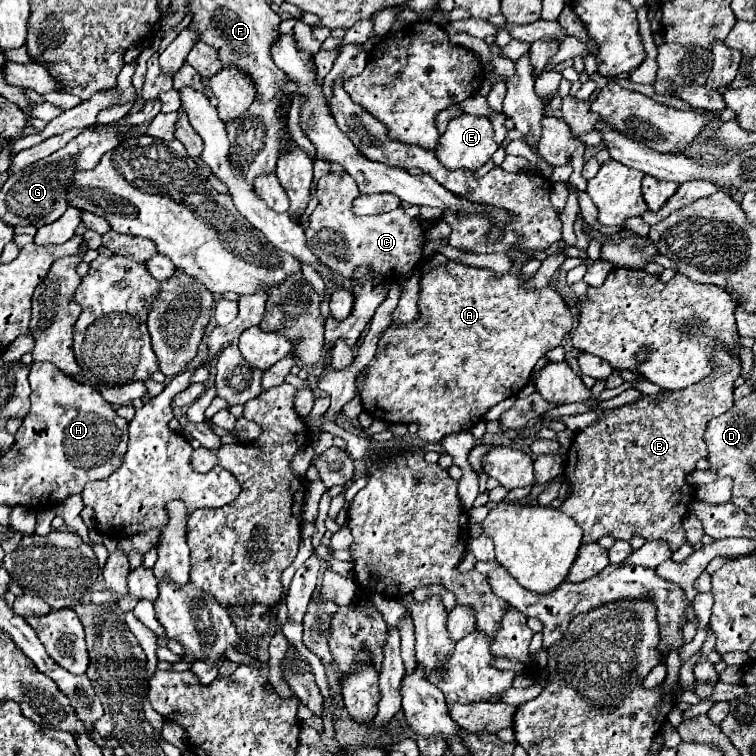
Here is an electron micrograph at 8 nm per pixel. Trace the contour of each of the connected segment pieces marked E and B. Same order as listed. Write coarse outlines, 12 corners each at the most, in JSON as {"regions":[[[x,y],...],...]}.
{"regions":[[[460,114],[440,136],[448,170],[478,170],[494,156],[486,116]],[[740,358],[574,434],[560,512],[678,550]]]}

